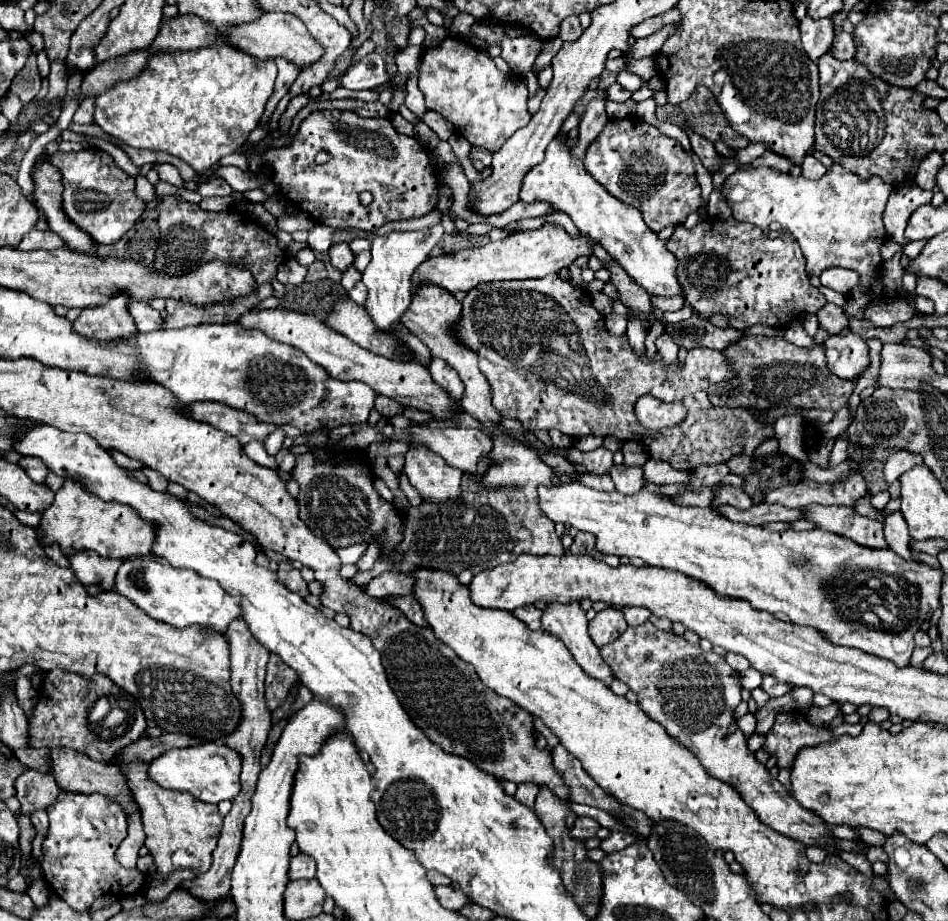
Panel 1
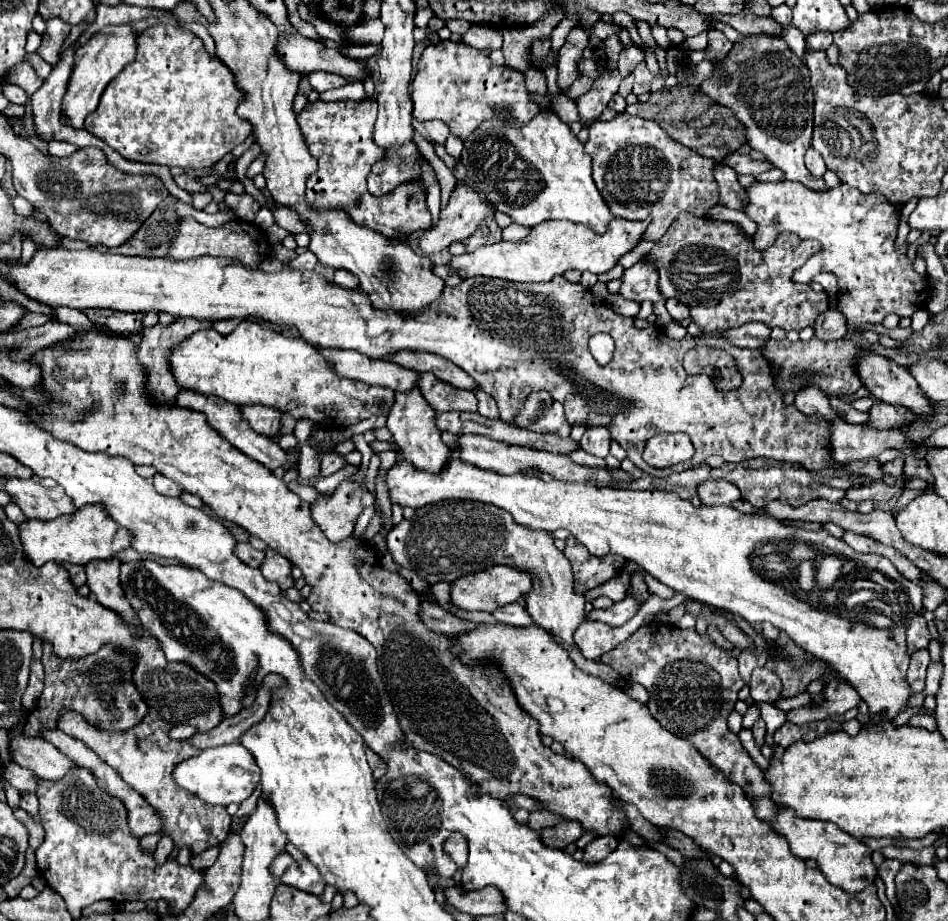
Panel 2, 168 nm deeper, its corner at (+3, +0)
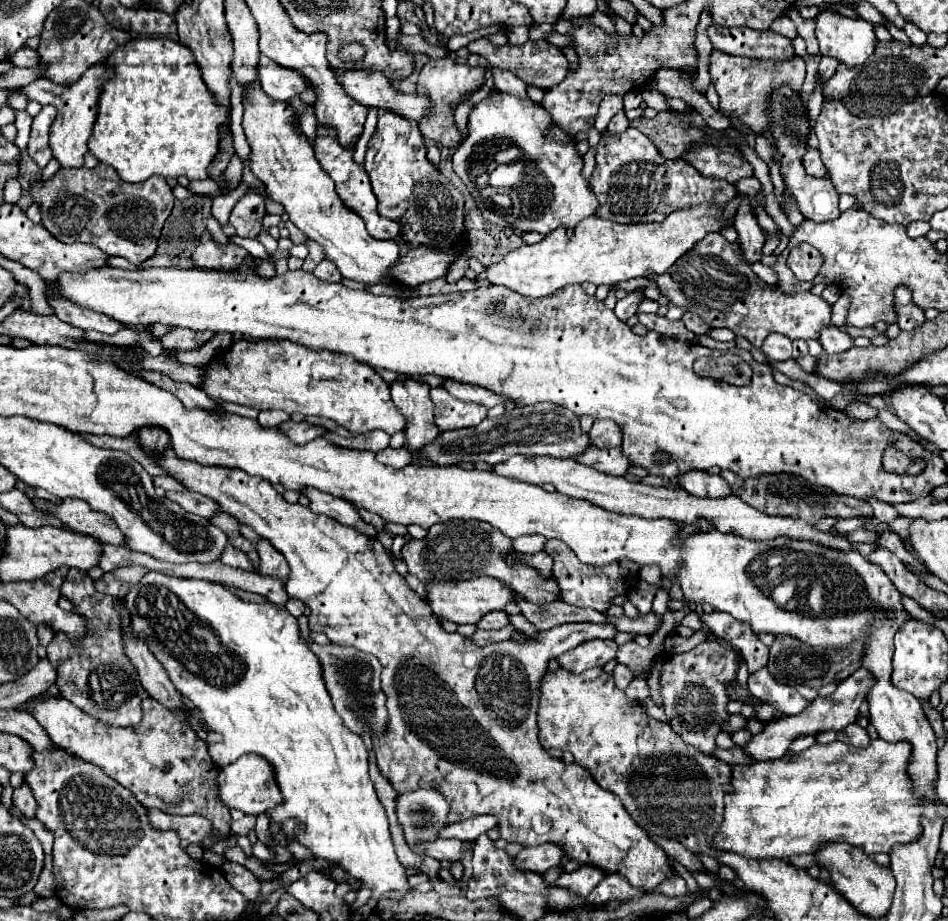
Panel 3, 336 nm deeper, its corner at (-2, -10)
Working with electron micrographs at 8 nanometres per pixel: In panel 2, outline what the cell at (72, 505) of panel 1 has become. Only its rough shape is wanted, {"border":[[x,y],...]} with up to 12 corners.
{"border":[[100,509],[18,525],[24,557],[86,565],[128,547]]}

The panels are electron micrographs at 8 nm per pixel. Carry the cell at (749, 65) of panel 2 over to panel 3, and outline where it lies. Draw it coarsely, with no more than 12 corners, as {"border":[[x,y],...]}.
{"border":[[789,87],[773,91],[769,115],[785,189],[803,217],[835,219],[839,193],[805,175],[807,105]]}

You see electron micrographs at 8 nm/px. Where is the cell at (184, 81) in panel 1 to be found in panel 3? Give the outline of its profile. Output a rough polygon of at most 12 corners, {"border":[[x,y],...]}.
{"border":[[189,47],[107,57],[89,151],[127,183],[209,179],[231,109]]}

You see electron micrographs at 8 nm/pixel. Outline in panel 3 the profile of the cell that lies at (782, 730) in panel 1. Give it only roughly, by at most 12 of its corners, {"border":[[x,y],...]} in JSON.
{"border":[[857,723],[843,731],[827,731],[827,743],[839,739],[853,747],[867,747],[869,735]]}

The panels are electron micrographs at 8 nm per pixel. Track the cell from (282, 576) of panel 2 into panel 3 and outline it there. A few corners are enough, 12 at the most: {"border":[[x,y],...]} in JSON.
{"border":[[259,541],[259,575],[289,579],[285,557]]}

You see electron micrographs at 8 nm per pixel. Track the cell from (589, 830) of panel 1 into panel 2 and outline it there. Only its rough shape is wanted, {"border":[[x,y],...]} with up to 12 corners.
{"border":[[576,821],[540,831],[540,841],[554,849],[574,843],[584,831]]}

